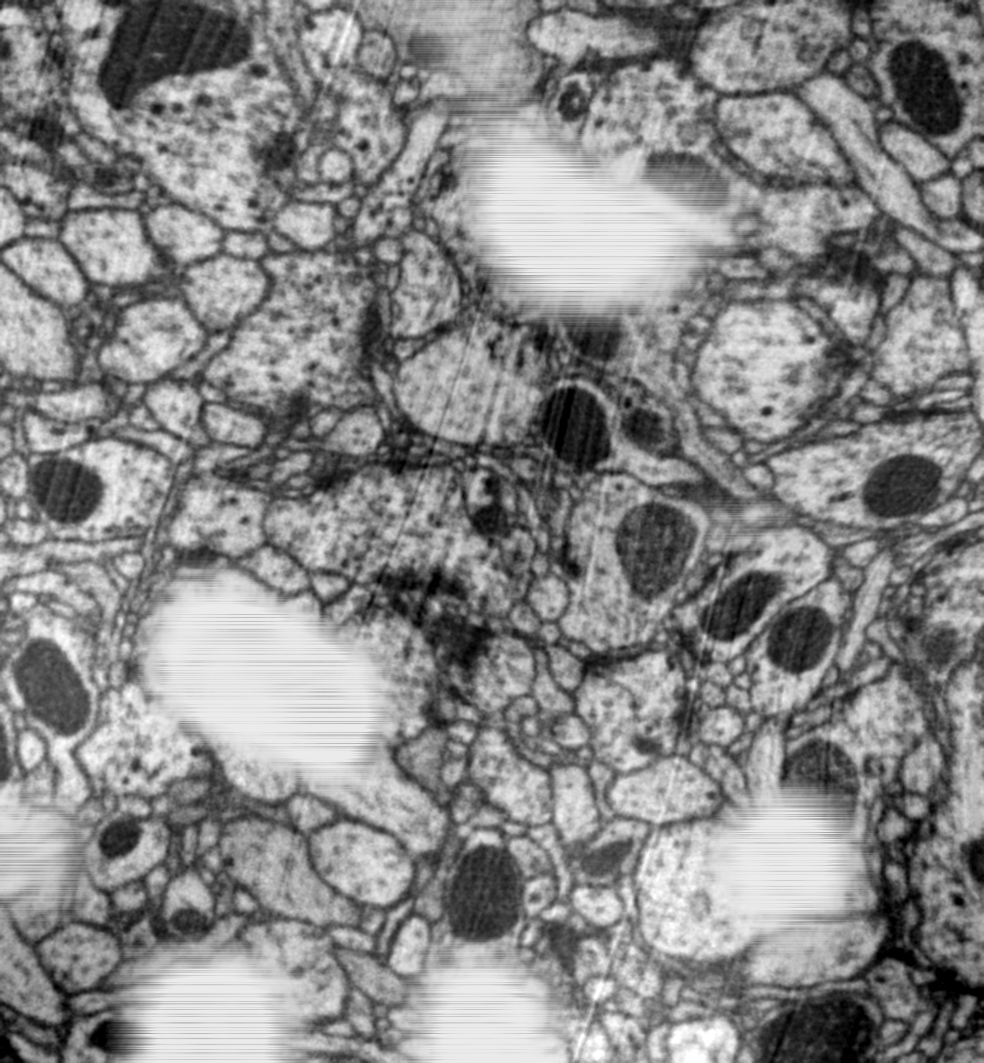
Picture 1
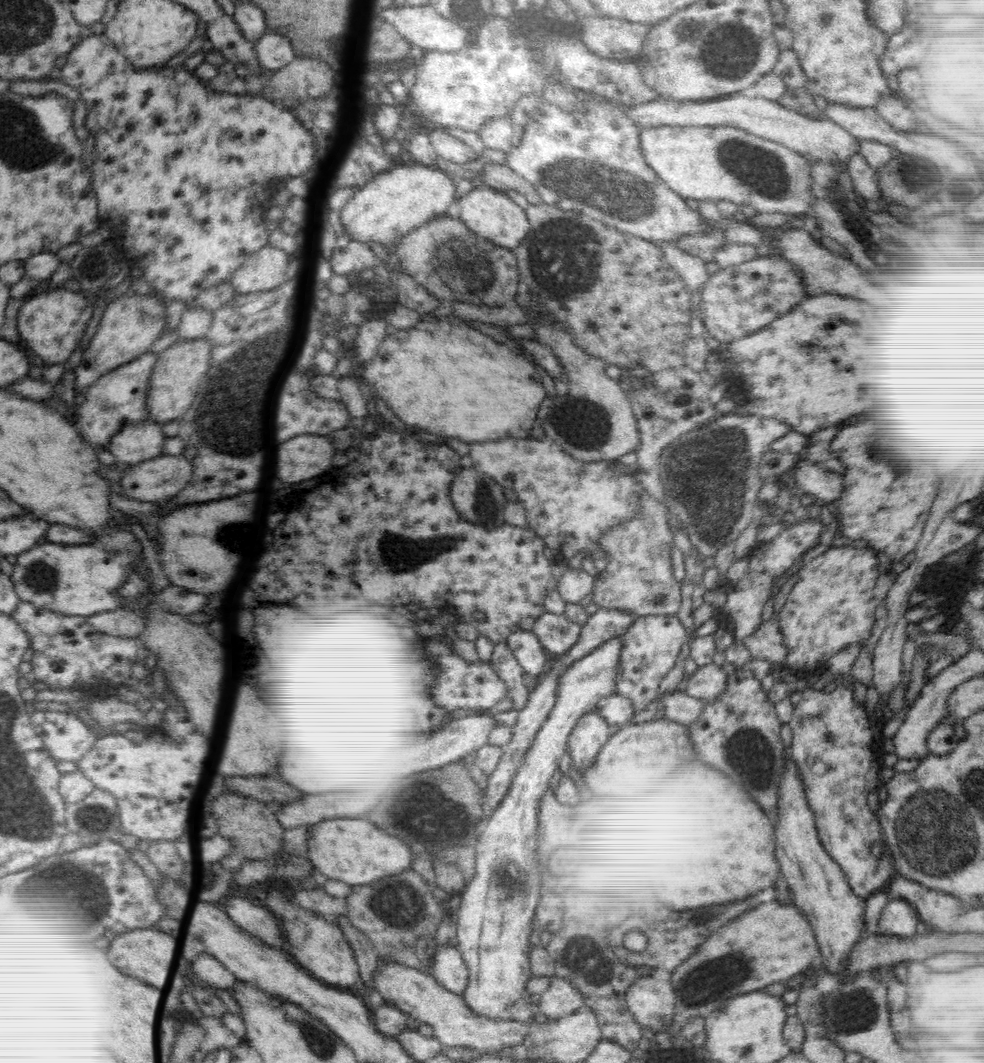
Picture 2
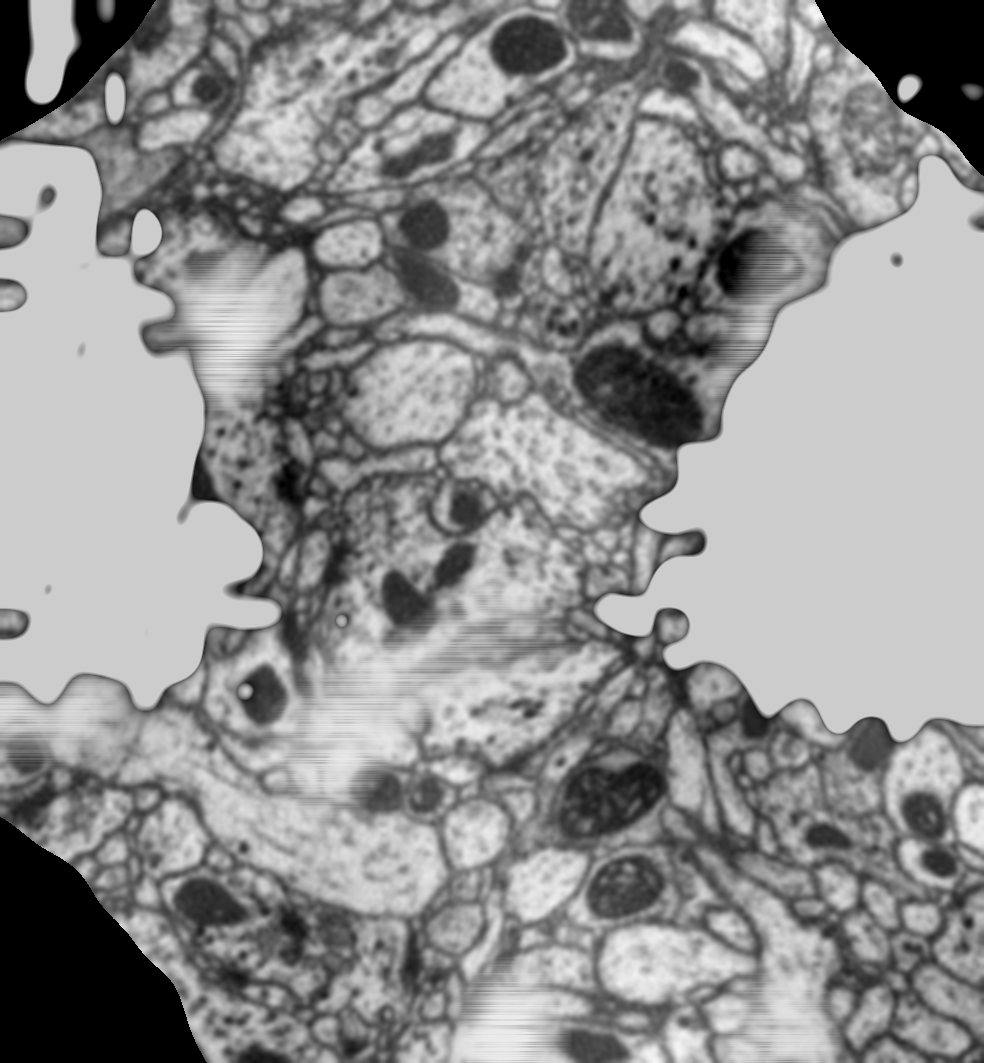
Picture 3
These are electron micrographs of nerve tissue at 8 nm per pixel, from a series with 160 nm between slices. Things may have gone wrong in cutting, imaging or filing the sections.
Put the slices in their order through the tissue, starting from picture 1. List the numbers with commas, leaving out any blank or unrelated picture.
1, 2, 3

